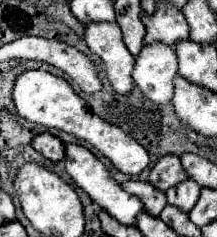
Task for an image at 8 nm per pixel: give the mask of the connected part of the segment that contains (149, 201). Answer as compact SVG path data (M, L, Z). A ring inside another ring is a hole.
M127 180L121 184L121 188L125 188L125 192L137 196L143 202L143 208L149 216L159 216L161 210L167 206L165 194L159 192L157 188L153 188L149 182L139 182L139 180Z

